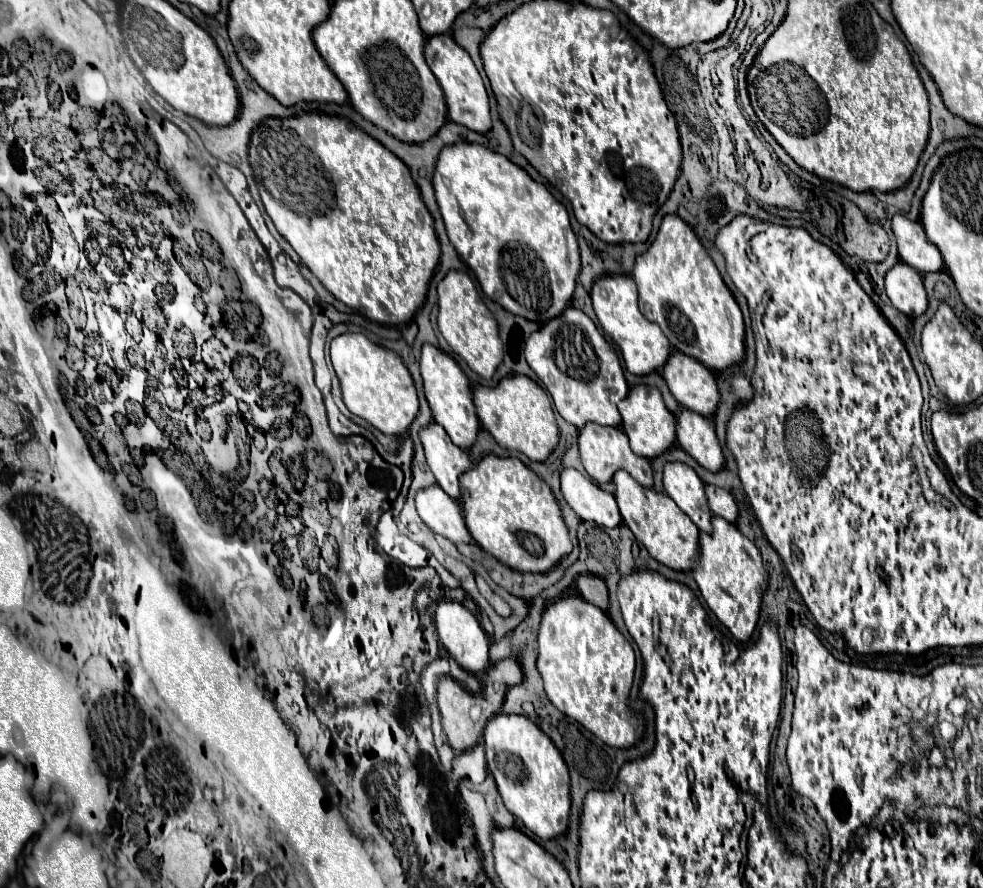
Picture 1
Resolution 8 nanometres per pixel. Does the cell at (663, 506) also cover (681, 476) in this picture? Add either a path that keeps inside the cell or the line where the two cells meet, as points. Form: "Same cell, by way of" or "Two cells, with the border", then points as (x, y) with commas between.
Two cells, with the border (665, 492), (701, 532)

